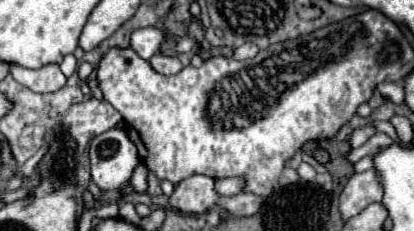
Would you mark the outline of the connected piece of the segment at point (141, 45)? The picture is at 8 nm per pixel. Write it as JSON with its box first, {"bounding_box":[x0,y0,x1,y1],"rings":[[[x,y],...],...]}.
{"bounding_box":[131,27,165,59],"rings":[[[143,27],[131,35],[131,47],[141,59],[151,59],[155,53],[161,51],[165,41],[165,31],[159,27]]]}

